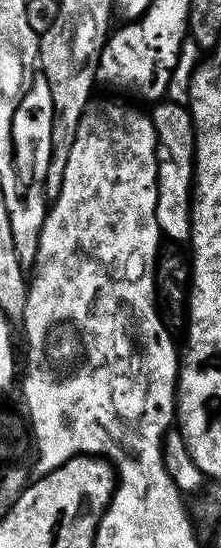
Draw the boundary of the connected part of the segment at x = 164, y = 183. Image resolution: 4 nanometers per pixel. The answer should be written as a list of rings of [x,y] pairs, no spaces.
[[[159,102],[150,109],[151,121],[155,123],[155,134],[159,138],[159,146],[155,157],[159,163],[157,174],[157,226],[160,233],[171,242],[187,242],[191,238],[191,197],[193,195],[193,177],[195,175],[195,125],[191,122],[191,113],[179,104]]]

